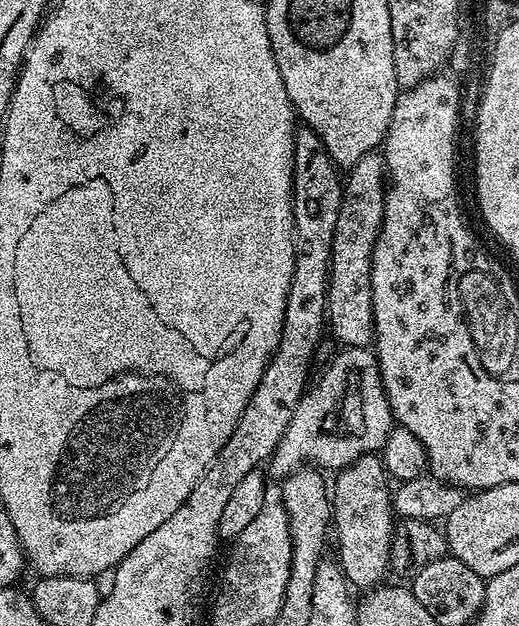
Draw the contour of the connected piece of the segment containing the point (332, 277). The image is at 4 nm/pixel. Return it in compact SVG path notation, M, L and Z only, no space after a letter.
M380 152L363 155L359 163L348 170L341 190L339 219L335 223L335 239L331 247L329 260L329 298L325 300L327 329L334 342L345 347L365 347L373 340L373 308L371 307L371 263L373 262L373 244L381 233L381 220L385 214L385 190L387 174L385 159Z

